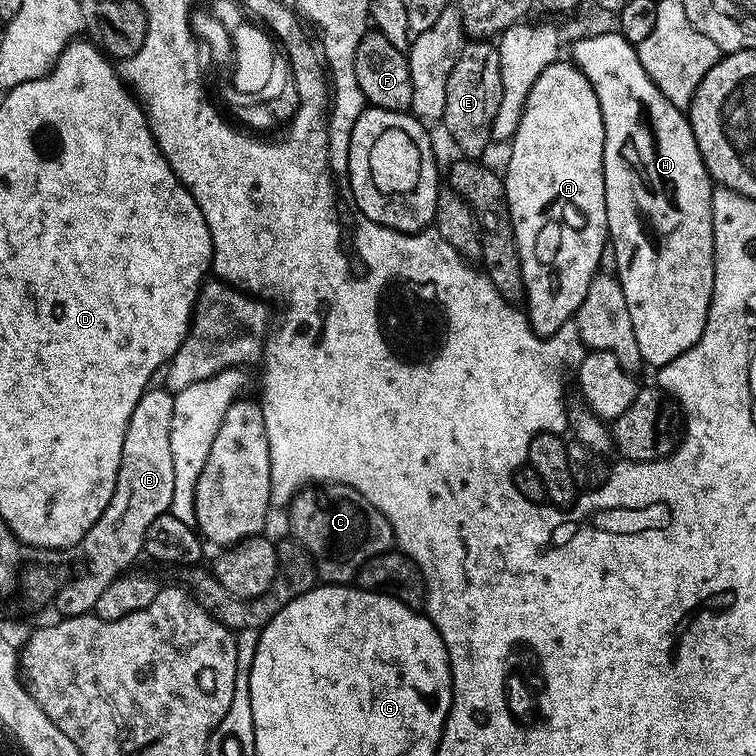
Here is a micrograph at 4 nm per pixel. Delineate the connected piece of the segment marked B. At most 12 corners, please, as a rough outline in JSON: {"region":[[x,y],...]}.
{"region":[[174,394],[134,406],[114,495],[80,545],[88,572],[53,596],[89,615],[171,509]]}

